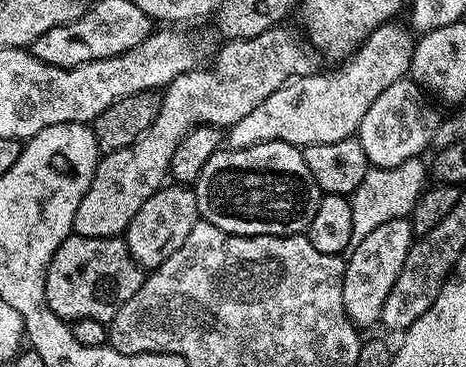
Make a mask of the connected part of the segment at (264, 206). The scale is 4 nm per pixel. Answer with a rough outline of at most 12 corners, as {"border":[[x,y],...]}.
{"border":[[288,142],[213,152],[192,187],[230,236],[296,236],[324,195]]}

